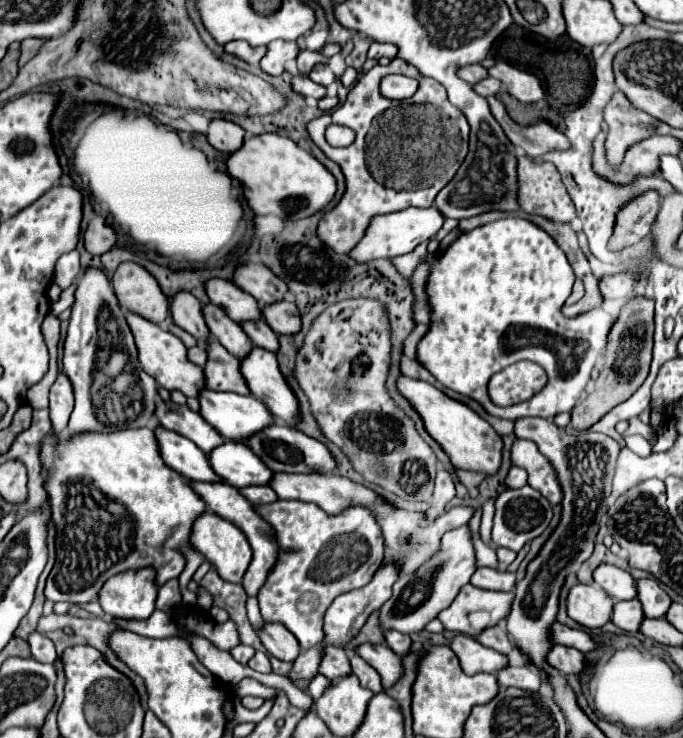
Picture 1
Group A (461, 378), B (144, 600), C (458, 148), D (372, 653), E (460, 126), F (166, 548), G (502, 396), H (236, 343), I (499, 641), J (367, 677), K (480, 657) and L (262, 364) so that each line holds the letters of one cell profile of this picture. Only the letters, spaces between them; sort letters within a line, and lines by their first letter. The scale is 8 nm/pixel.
A
B
C E
D
F
G
H
I
J
K
L

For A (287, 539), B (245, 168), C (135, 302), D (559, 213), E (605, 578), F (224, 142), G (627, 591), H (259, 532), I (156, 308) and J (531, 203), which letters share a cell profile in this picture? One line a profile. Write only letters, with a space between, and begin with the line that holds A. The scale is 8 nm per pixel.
A
B
C I
D J
E G
F
H

